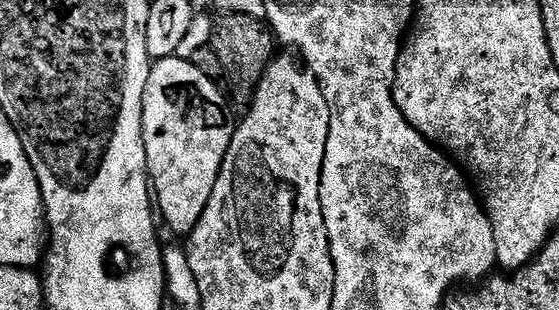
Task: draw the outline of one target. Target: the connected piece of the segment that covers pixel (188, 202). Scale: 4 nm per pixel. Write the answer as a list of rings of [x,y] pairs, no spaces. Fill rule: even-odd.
[[[176,56],[153,61],[149,70],[143,95],[143,143],[147,151],[152,196],[160,220],[165,220],[173,233],[188,235],[199,223],[199,219],[203,219],[203,211],[207,211],[211,191],[215,191],[223,159],[227,156],[227,147],[231,147],[233,133],[239,124],[238,118],[233,118],[233,109],[224,91],[217,85],[220,84],[214,78],[203,75],[203,71],[199,71],[192,60]]]

